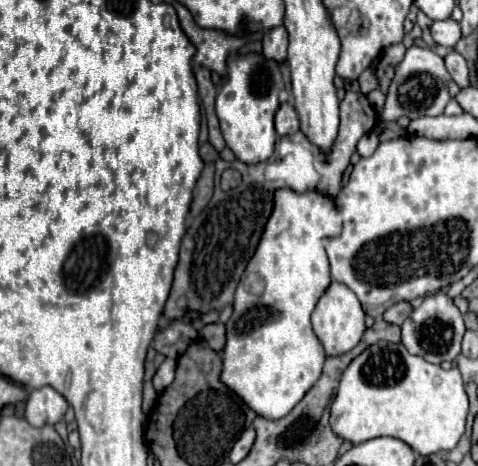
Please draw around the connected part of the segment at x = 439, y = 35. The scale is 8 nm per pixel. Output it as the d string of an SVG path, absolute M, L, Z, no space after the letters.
M452 17L450 19L442 19L442 21L434 21L432 27L430 27L430 31L432 31L434 41L438 45L448 47L448 49L452 49L458 43L458 39L462 37L460 35L460 23L454 21Z

